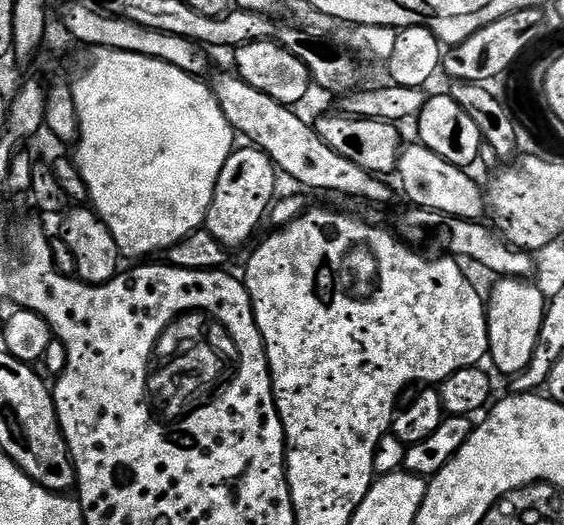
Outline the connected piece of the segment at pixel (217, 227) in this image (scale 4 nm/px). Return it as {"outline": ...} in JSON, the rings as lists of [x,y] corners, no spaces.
{"outline":[[[254,145],[243,146],[232,151],[231,156],[225,161],[225,169],[221,169],[221,177],[217,177],[217,189],[213,193],[213,201],[209,205],[209,213],[205,224],[205,230],[213,233],[213,237],[217,237],[217,241],[228,249],[239,247],[242,243],[247,243],[254,237],[259,222],[262,219],[264,222],[265,216],[277,195],[277,192],[275,192],[275,175],[277,176],[275,164],[258,147]]]}

